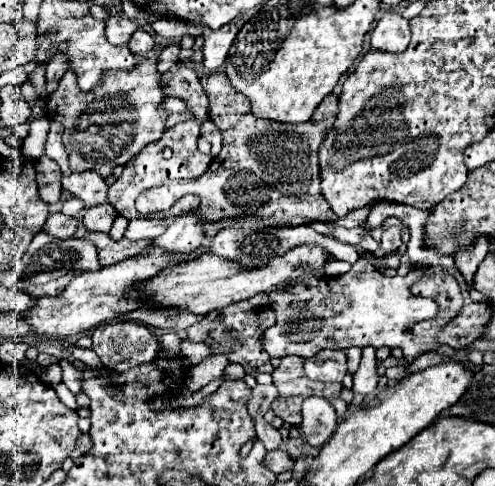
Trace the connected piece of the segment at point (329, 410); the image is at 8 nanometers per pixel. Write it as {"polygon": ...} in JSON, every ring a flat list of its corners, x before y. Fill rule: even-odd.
{"polygon":[[309,397,303,401,301,433,313,447,321,447,329,441,333,429,337,429,337,413,323,397]]}

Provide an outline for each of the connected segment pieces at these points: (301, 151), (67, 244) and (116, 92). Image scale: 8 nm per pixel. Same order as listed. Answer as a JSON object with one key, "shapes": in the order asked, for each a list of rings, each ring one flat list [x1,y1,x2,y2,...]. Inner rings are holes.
{"shapes":[[[223,72,209,73,203,81,209,95,209,117,223,133,223,149,209,165,209,171,193,181,185,181,185,193,201,197,201,217,207,221,235,219,237,215,255,215,265,225,287,225,293,217,311,221,327,221,343,227,359,227,365,223,373,205,355,209,349,217,337,217,319,189,319,147,327,131,333,127,339,97,329,93,313,117,305,123,275,123,257,119,251,113,249,99,237,93],[213,89,213,93,211,93],[243,143,243,145,239,145]],[[39,231,33,237,33,241,29,243,29,249,21,257,21,263,23,263,23,281,29,285,43,285,67,273,75,273,75,271,85,273,85,271,97,271,103,267,99,263,97,247,89,239,81,239,81,237,59,239,59,237,49,237,49,233,45,231]],[[139,59,133,71,113,73,87,93,77,89,75,73,67,71,47,99,47,115,65,127,63,141,71,171,91,169,101,177,109,177,115,165,125,165,141,149,161,139,167,121,163,101,165,93,161,89,157,59]]]}

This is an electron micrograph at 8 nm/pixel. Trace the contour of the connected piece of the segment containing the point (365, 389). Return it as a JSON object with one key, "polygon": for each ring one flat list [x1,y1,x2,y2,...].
{"polygon":[[363,347,361,365,353,375,353,395,369,395,377,387,377,367,375,367,375,349]]}

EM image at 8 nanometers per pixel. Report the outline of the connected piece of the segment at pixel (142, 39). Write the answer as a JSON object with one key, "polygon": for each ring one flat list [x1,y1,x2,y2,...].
{"polygon":[[135,31,133,33,133,37,129,39,129,49,133,51,133,53,137,53,137,55,145,55,147,51,151,51,153,49,153,37,147,33,147,31]]}

